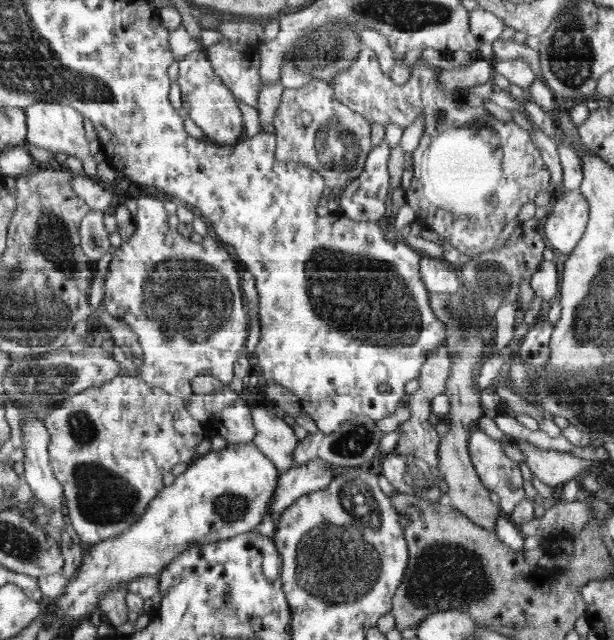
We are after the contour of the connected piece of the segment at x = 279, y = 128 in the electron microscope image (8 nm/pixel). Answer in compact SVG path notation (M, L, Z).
M315 79L302 89L286 89L273 125L278 140L277 159L301 162L317 170L325 177L326 187L343 188L358 179L373 152L368 119L344 105L324 80Z

